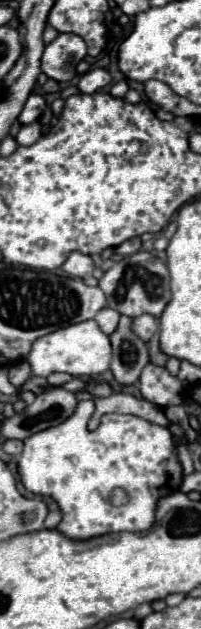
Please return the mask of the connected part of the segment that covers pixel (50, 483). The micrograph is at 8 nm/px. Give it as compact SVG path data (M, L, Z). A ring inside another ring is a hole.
M80 401L78 409L66 421L62 421L62 425L30 435L24 441L24 451L18 461L20 481L26 491L36 495L50 495L60 505L62 523L58 525L58 531L70 539L80 541L80 539L90 539L118 531L148 531L154 523L156 501L172 491L178 491L182 483L182 467L174 453L172 433L140 417L118 415L118 413L102 415L98 429L88 431L92 409L94 409L92 401ZM114 487L122 487L128 493L130 501L126 505L114 507L110 503L110 491Z

